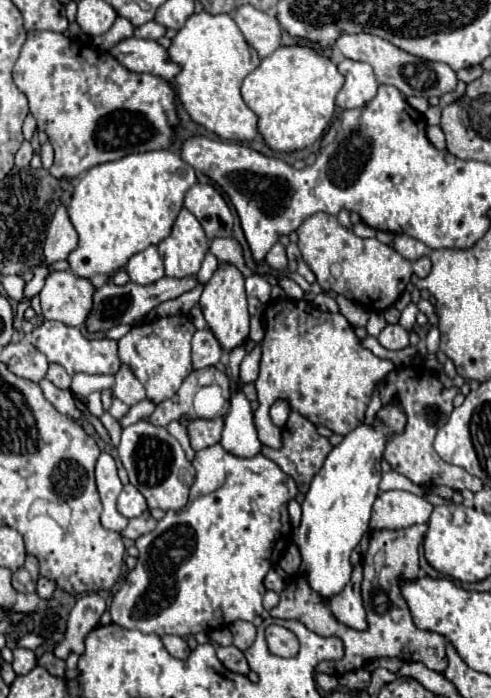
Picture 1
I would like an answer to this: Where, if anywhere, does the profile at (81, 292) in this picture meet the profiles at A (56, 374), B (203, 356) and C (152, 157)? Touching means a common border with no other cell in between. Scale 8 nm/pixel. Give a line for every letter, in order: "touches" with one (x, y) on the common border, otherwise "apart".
A: apart
B: apart
C: touches (78, 275)

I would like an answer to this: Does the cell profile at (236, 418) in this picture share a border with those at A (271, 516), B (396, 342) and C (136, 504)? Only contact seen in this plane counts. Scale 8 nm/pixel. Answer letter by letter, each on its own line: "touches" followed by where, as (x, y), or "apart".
A: touches (236, 455)
B: apart
C: apart

